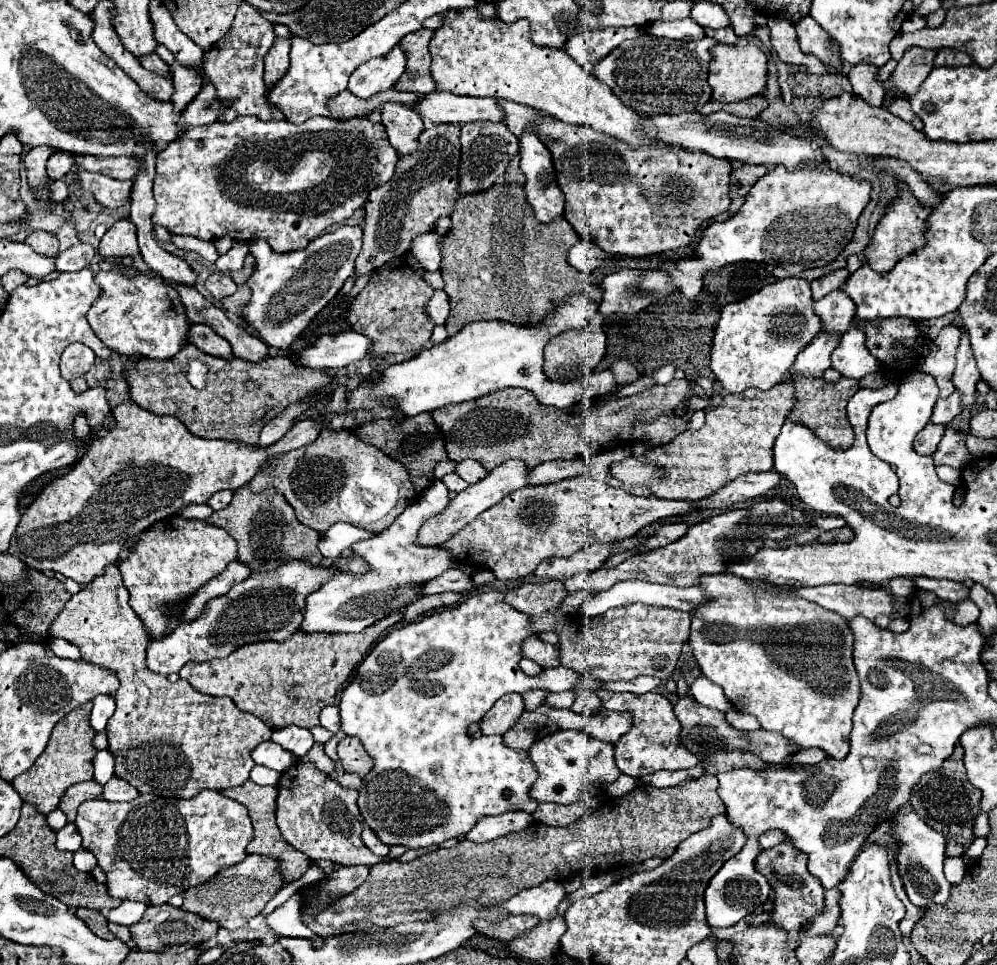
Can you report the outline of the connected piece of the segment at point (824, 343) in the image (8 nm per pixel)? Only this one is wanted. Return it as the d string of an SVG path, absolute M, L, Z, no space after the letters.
M815 336L815 340L797 356L791 372L799 372L809 378L821 378L823 372L831 366L831 354L839 346L841 336Z

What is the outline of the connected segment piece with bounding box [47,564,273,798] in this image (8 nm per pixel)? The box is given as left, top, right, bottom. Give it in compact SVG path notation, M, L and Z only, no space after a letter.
M117 564L107 566L99 580L95 578L91 584L83 586L81 592L71 596L47 632L51 638L65 638L77 644L83 660L91 660L93 664L109 668L119 676L121 686L115 692L117 710L107 724L109 750L115 756L115 774L119 778L125 778L141 794L151 792L167 798L193 798L205 788L221 792L249 780L249 772L255 764L251 752L261 742L271 740L273 728L263 724L263 720L257 716L239 710L231 698L213 698L209 694L201 694L189 682L181 678L177 682L169 682L165 676L153 674L145 666L145 648L149 644L149 636L137 614L129 608L129 592L117 570Z

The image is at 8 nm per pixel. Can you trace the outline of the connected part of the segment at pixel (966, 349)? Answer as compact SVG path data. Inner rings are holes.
M959 326L961 330L961 342L957 348L957 366L953 374L953 384L955 388L963 394L963 418L971 418L971 408L975 404L975 384L979 382L979 370L971 352L971 342L967 336L967 330Z

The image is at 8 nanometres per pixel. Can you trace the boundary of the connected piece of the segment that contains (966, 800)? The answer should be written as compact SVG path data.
M957 744L953 754L943 762L943 766L935 772L927 772L919 784L915 786L911 794L911 806L913 810L925 820L927 826L935 828L941 832L947 840L947 856L963 856L971 842L975 840L973 836L973 824L977 814L981 812L979 808L981 792L967 780L965 766L963 766L963 748Z

